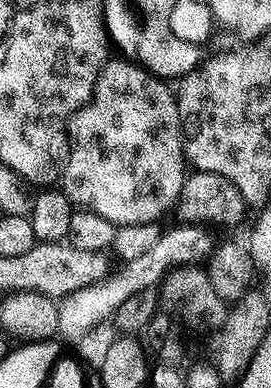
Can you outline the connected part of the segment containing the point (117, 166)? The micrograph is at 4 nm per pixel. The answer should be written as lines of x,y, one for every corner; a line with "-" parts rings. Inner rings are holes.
109,59
99,69
97,83
93,87
93,95
84,103
83,106
71,118
69,126
69,136
71,138
71,150
67,156
67,162
63,168
61,178
61,188
63,194
69,198
72,206
88,209
104,219
109,219
116,227
120,225
144,225
145,223
162,222
162,217
174,210
176,203
181,195
183,178
185,176
185,158
183,156
183,131
179,123
179,102
176,94
173,92
166,80
162,77
156,77
155,74
143,68
142,65
131,59
122,59
115,61

